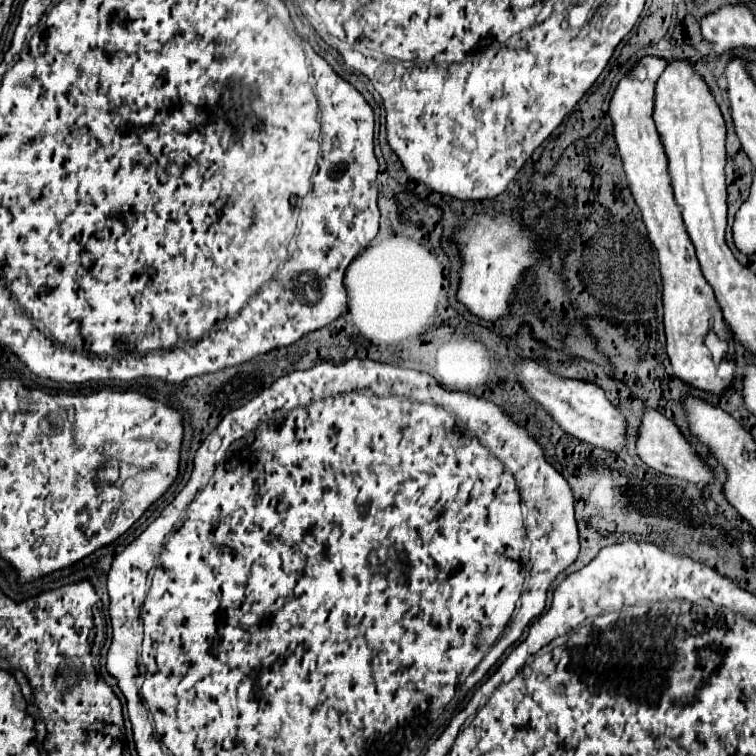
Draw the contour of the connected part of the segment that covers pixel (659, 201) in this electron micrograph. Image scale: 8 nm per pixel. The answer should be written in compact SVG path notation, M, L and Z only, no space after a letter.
M643 57L639 65L631 71L631 75L619 81L611 99L609 113L615 125L615 139L625 165L631 193L643 213L649 239L659 253L661 277L663 277L663 305L665 305L663 323L667 337L667 357L673 367L673 375L699 391L721 395L725 389L731 387L737 373L733 369L733 363L731 369L727 371L717 369L709 349L703 343L703 337L709 329L715 331L727 331L727 329L721 307L713 295L713 289L701 277L695 249L685 231L679 207L673 197L671 177L667 171L667 155L653 121L655 85L665 67L667 63L659 57Z

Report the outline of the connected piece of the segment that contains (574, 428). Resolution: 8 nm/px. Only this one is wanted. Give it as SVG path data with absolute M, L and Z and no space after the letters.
M519 361L517 371L519 371L525 393L533 401L541 403L569 435L573 435L579 441L601 447L605 451L611 451L615 455L621 455L627 443L627 421L625 421L625 415L609 403L609 399L605 397L599 385L561 379L553 375L549 369L545 369L543 365L539 365L537 361Z

